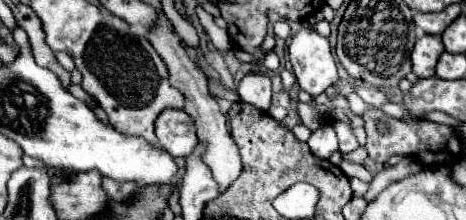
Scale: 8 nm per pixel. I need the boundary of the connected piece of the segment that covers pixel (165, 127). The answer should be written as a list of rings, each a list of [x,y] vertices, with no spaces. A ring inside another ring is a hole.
[[[166,109],[156,119],[158,143],[172,157],[188,157],[198,145],[194,123],[182,109]]]

